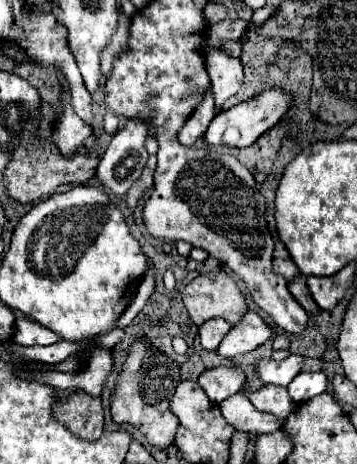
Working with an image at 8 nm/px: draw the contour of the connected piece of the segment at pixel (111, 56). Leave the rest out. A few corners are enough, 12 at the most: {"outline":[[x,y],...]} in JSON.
{"outline":[[119,16],[117,32],[101,56],[103,76],[111,78],[113,60],[127,50],[131,20]]}

